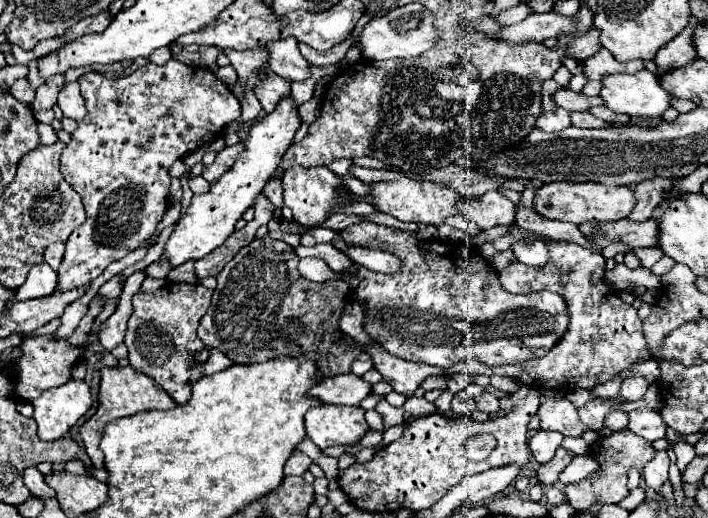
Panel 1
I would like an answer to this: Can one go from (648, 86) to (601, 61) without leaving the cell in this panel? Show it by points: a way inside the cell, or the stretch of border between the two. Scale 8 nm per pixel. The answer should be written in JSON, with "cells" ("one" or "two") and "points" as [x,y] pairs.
{"cells":"two","points":[[602,80],[602,78],[606,77],[607,75],[614,75],[617,73],[633,74],[638,73],[643,69],[646,69]]}

